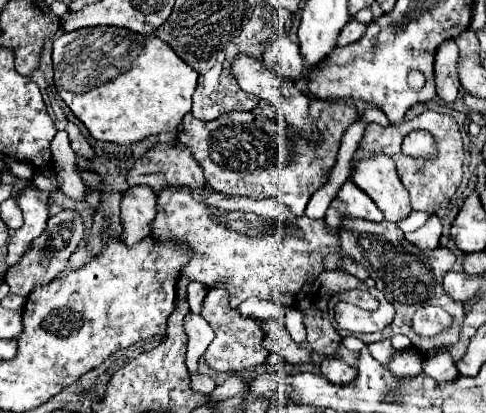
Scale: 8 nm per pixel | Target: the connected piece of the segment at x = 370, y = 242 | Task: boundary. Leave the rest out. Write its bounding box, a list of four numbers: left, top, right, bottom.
[339,217,463,349]

